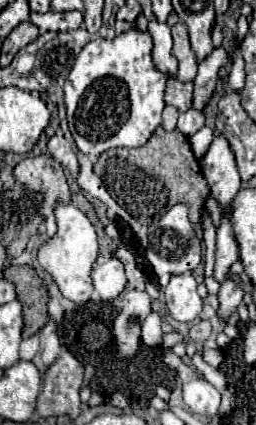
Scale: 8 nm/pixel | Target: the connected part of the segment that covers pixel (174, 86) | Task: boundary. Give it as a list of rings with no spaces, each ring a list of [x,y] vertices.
[[[175,77],[167,79],[167,89],[165,89],[165,103],[177,107],[179,111],[189,111],[191,109],[191,97],[193,97],[193,83],[181,83]]]

